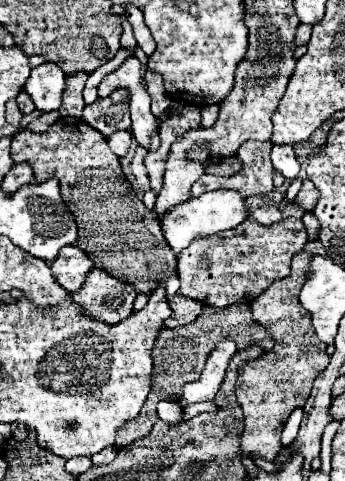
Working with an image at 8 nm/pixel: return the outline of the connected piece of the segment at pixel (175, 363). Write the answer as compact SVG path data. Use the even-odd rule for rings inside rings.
M232 304L228 308L204 306L198 320L188 324L188 326L182 326L178 332L170 330L170 328L164 328L160 332L158 340L156 340L154 350L152 350L152 356L154 356L152 392L148 394L148 400L144 402L144 408L140 410L140 416L136 416L136 420L128 422L124 428L120 428L116 432L116 446L118 448L124 448L124 446L132 444L132 440L138 440L138 438L144 438L144 436L150 434L150 430L154 426L154 406L160 400L178 402L180 396L182 396L184 384L188 384L192 380L198 380L208 356L212 354L216 344L224 338L232 338L238 344L238 350L248 348L248 344L260 344L260 348L264 352L268 352L274 346L270 332L266 332L260 324L254 324L248 304Z

